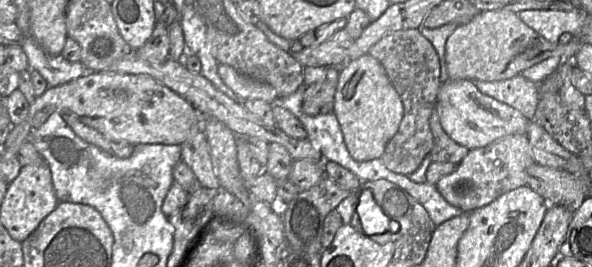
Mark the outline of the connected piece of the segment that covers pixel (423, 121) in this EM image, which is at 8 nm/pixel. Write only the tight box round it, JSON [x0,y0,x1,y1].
[368,28,441,175]

